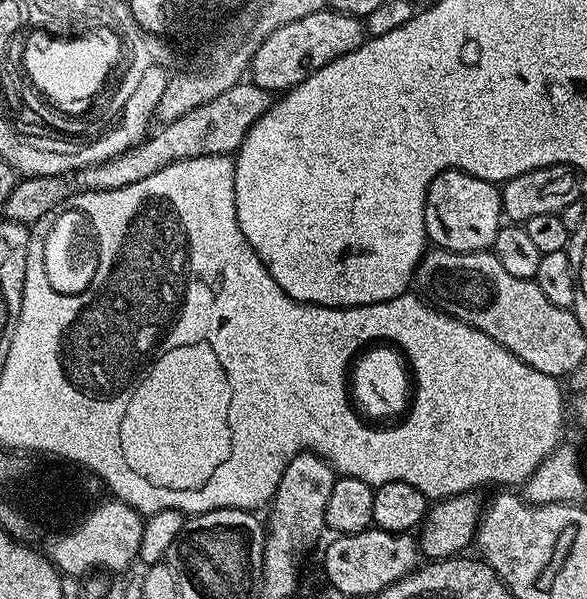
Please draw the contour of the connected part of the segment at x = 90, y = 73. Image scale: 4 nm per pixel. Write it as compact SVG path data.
M98 32L95 36L86 36L86 40L50 40L46 36L46 44L42 40L30 40L30 48L24 48L22 64L25 79L35 84L58 109L64 103L75 103L82 96L90 96L90 92L98 92L98 84L108 79L114 56L118 56L118 40L110 32Z

